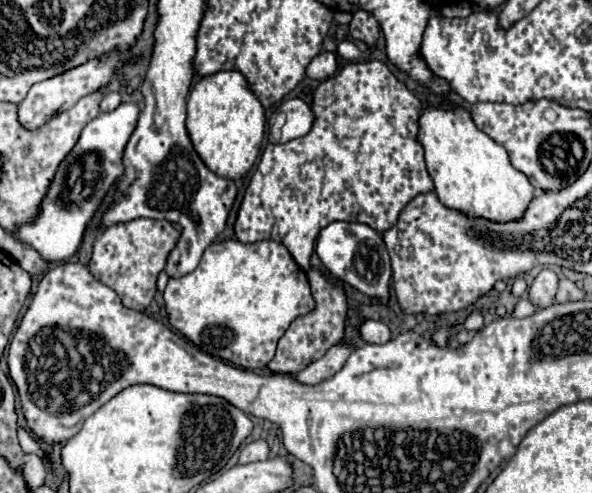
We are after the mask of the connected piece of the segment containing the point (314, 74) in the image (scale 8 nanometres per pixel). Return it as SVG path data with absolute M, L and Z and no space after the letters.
M322 51L320 55L316 55L316 57L312 59L312 63L310 63L308 69L306 69L306 75L308 75L310 79L324 81L324 79L328 79L330 75L334 75L336 67L338 67L336 55L330 53L330 51Z

